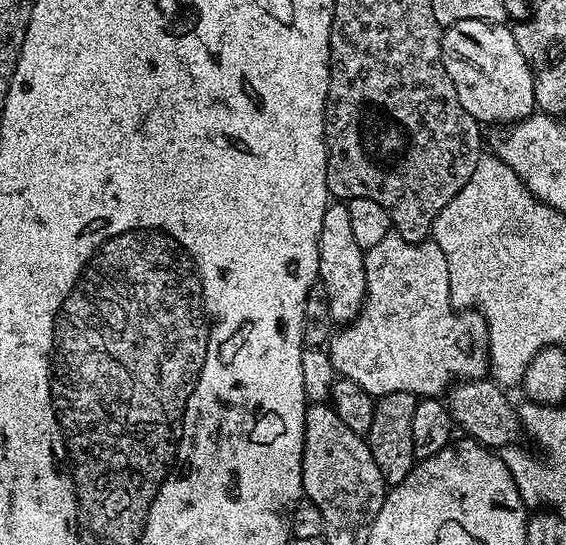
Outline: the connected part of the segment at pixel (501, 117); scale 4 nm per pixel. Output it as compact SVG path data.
M460 20L448 25L441 33L441 61L451 82L455 82L455 94L459 94L463 110L467 110L467 114L471 114L471 118L475 118L482 125L509 126L534 115L533 70L523 58L523 54L519 54L519 46L515 46L512 27L489 24L485 20Z

